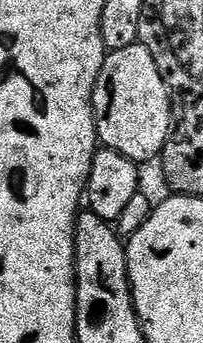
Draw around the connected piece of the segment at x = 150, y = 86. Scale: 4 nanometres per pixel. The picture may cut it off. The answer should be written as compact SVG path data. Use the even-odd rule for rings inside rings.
M138 42L127 46L127 50L115 50L106 55L93 91L93 117L97 123L98 141L104 147L123 154L123 158L131 158L138 166L145 166L148 160L156 161L160 157L173 127L173 101L159 74L159 66L155 66L155 58L144 43Z

